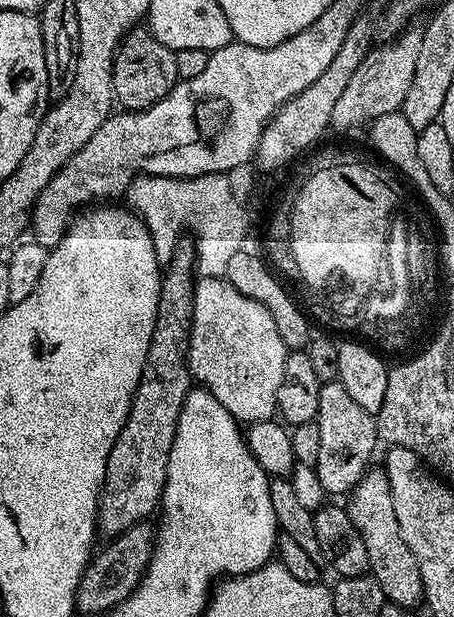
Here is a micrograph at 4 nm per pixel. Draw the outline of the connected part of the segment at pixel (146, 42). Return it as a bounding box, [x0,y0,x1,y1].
[112,26,180,112]

